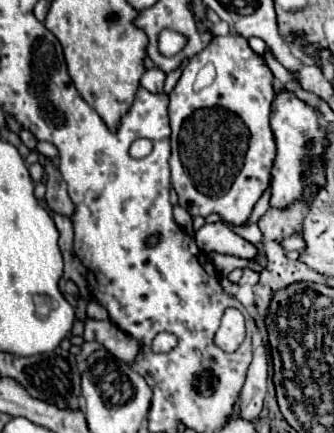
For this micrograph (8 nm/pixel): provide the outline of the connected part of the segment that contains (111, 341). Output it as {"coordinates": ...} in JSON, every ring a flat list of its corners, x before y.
{"coordinates":[[85,319,85,331,83,331,85,341,97,341,101,343,107,351,111,351,117,359,129,363,131,367,137,361,139,353,139,343,133,341,127,333,117,329,111,321,97,321,97,319]]}

